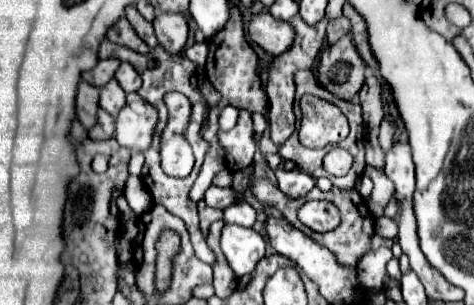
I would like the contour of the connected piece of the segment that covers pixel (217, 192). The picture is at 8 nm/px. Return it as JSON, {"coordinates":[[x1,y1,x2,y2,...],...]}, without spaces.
{"coordinates":[[211,185,207,189,207,193,205,193,205,203,209,207,215,207,215,209,225,209,225,207,233,205,235,201,237,201,237,197,235,197,231,187,215,187,215,185]]}

